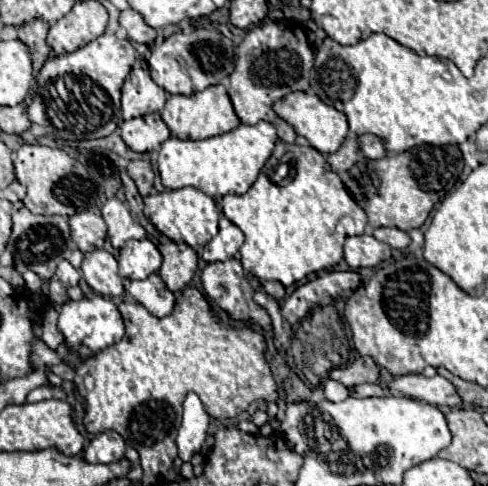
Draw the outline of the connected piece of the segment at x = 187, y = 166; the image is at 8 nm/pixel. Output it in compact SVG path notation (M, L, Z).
M258 122L254 126L240 124L232 132L212 136L206 140L180 140L168 138L158 156L158 170L166 188L198 188L206 196L244 194L256 182L262 166L270 158L276 142L276 128L270 122Z

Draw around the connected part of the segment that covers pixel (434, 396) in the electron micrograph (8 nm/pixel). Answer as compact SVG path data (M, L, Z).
M404 374L404 376L394 376L394 380L388 386L390 390L414 398L414 400L422 400L428 404L436 404L436 406L462 406L460 396L456 394L454 386L442 378L442 376L434 376L434 378L426 378L422 374Z

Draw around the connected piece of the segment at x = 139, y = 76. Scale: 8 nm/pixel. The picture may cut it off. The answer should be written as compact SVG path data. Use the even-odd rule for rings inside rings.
M136 62L122 86L122 116L124 120L130 120L150 112L160 112L164 108L166 98L168 94L160 90L156 82L152 82L142 62Z

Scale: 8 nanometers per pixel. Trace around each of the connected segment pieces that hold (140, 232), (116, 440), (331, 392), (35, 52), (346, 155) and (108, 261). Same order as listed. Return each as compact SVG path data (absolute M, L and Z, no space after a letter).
M108 198L102 206L102 218L108 224L108 236L114 248L122 248L126 240L146 236L146 230L132 218L128 206L118 198Z
M114 430L98 434L84 450L84 458L90 464L112 464L124 458L126 444Z
M330 378L324 384L324 396L328 400L332 400L332 402L342 402L344 398L348 398L348 388L344 384L340 384L340 382L336 382L336 380Z
M32 20L24 26L18 26L18 38L28 46L28 52L32 56L32 64L36 66L36 70L40 70L40 66L46 62L50 48L46 44L46 34L48 34L48 24L40 22L40 20Z
M350 134L342 146L328 156L328 164L334 172L349 171L358 161L358 142L356 136Z
M94 250L84 256L82 278L100 296L118 298L124 294L122 280L118 276L118 262L106 250Z

